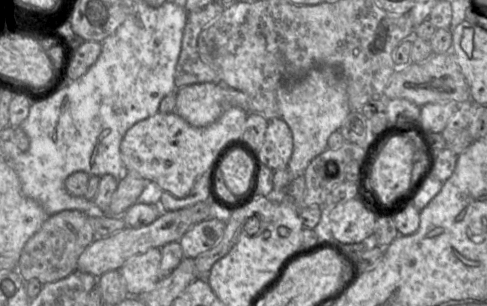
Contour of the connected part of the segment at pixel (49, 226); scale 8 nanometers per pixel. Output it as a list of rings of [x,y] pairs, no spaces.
[[[65,210],[48,216],[40,229],[23,247],[16,270],[24,282],[36,279],[45,285],[63,279],[77,269],[80,254],[94,238],[88,213]]]

